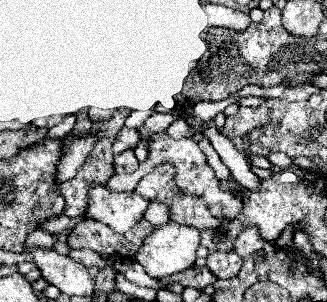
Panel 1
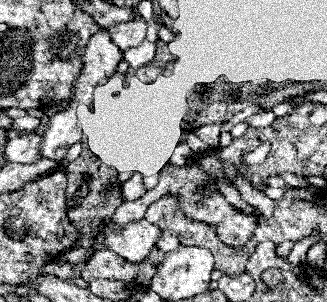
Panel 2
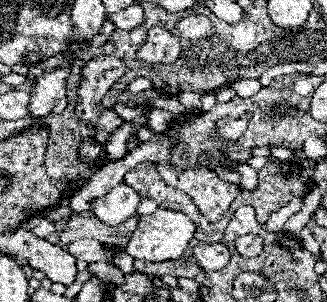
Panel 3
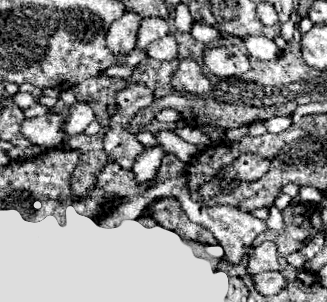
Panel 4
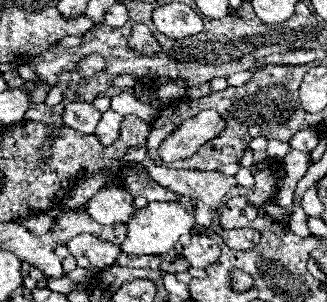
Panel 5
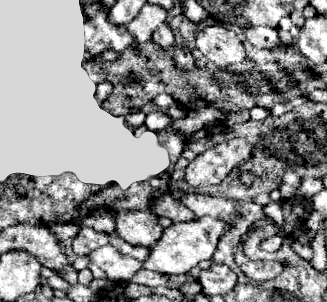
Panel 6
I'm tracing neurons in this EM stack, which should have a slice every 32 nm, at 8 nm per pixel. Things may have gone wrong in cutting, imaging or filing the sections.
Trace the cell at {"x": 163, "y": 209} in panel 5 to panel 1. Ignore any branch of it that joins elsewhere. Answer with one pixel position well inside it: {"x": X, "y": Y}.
{"x": 171, "y": 249}

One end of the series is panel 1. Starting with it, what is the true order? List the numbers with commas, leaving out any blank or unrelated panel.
1, 2, 3, 4, 5, 6

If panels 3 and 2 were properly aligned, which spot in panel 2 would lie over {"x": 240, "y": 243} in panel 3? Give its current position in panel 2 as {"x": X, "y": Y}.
{"x": 264, "y": 275}

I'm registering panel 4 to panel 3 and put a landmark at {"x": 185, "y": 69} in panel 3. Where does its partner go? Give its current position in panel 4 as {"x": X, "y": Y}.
{"x": 215, "y": 103}

